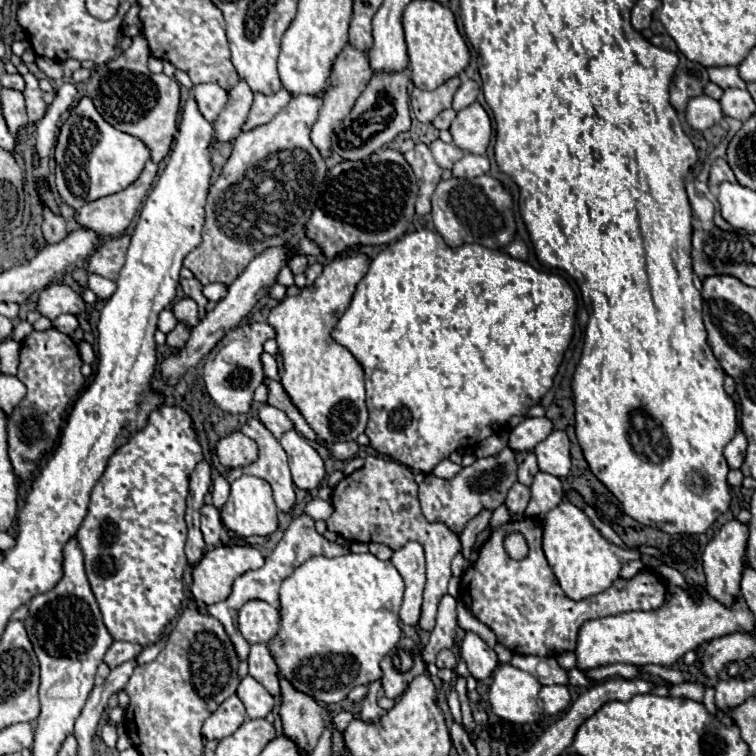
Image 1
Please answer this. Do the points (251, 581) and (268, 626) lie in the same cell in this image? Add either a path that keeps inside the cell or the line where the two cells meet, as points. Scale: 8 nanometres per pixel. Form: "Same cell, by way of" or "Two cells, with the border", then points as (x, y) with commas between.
Two cells, with the border (237, 622), (240, 608), (248, 600), (259, 598), (272, 606), (279, 607)

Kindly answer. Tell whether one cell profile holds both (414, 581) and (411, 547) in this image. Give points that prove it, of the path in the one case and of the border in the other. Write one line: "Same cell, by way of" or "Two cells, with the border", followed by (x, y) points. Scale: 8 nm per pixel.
Same cell, by way of (411, 576)

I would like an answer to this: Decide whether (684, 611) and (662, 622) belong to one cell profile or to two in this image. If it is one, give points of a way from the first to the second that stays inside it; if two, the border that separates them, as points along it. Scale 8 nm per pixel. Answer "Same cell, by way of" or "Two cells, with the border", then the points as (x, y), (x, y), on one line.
Same cell, by way of (669, 622)

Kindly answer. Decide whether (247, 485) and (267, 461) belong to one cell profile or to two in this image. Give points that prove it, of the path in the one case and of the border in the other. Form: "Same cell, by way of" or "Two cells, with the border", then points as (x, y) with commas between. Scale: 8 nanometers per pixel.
Two cells, with the border (231, 484), (236, 478), (240, 478), (242, 474), (263, 478), (272, 487), (273, 497), (279, 511)

